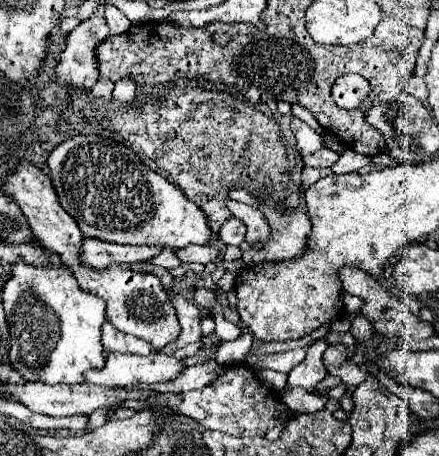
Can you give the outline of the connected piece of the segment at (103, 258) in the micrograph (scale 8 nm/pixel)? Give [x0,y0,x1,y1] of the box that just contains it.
[81,238,165,268]

